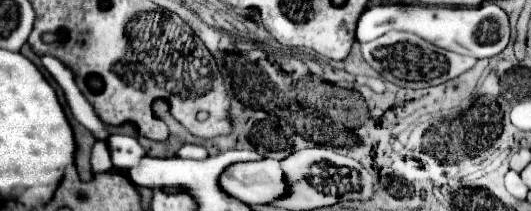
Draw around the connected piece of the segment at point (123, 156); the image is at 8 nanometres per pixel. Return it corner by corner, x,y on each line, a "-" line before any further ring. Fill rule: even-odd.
110,136
108,150
112,156
112,164
118,170
128,170
136,166
144,158
144,148
138,144
136,138
130,136

